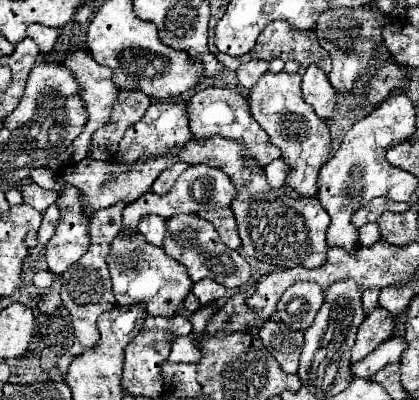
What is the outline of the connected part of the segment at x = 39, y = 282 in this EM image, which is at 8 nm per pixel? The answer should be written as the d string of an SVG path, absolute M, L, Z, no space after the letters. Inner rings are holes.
M38 271L38 273L34 275L32 281L34 281L36 287L40 287L40 289L48 289L48 287L52 287L54 279L56 279L56 275L54 275L52 271Z

